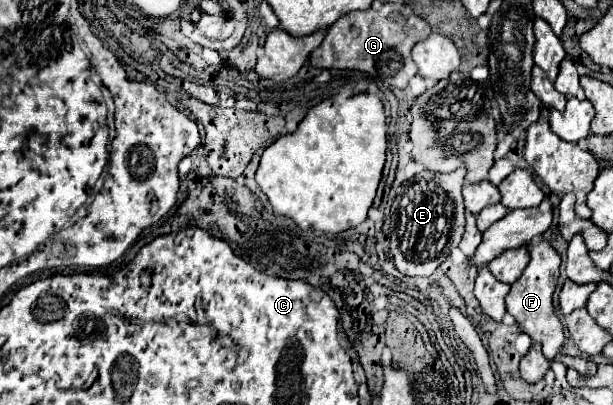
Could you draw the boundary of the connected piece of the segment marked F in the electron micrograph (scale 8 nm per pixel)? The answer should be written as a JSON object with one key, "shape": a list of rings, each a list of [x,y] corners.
{"shape":[[[538,241],[538,243],[530,243],[530,263],[524,269],[524,273],[520,275],[520,279],[512,285],[508,297],[506,297],[506,309],[512,317],[516,317],[516,323],[520,325],[520,329],[524,333],[528,333],[532,337],[534,343],[542,345],[542,353],[546,359],[556,359],[556,355],[560,353],[560,347],[564,343],[564,329],[560,319],[554,313],[554,305],[552,305],[552,293],[558,285],[558,267],[560,267],[560,255],[546,243],[546,241]]]}

